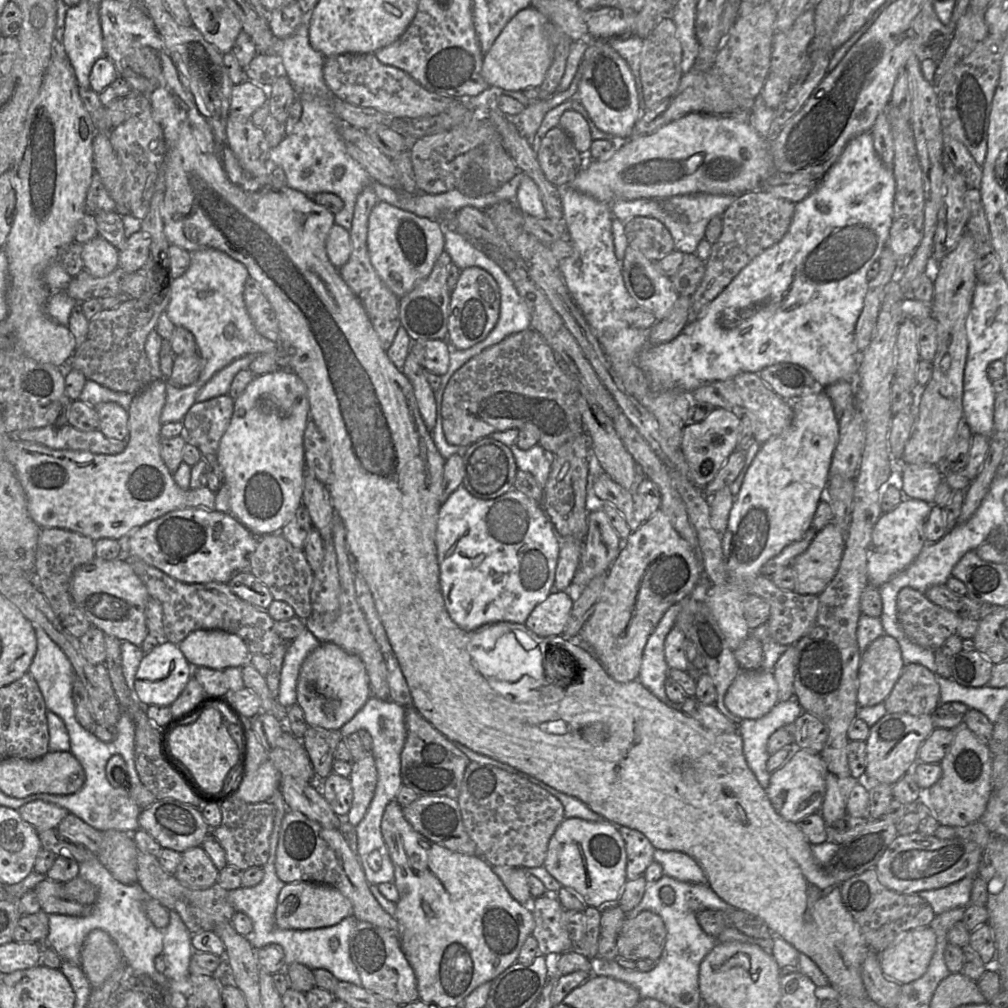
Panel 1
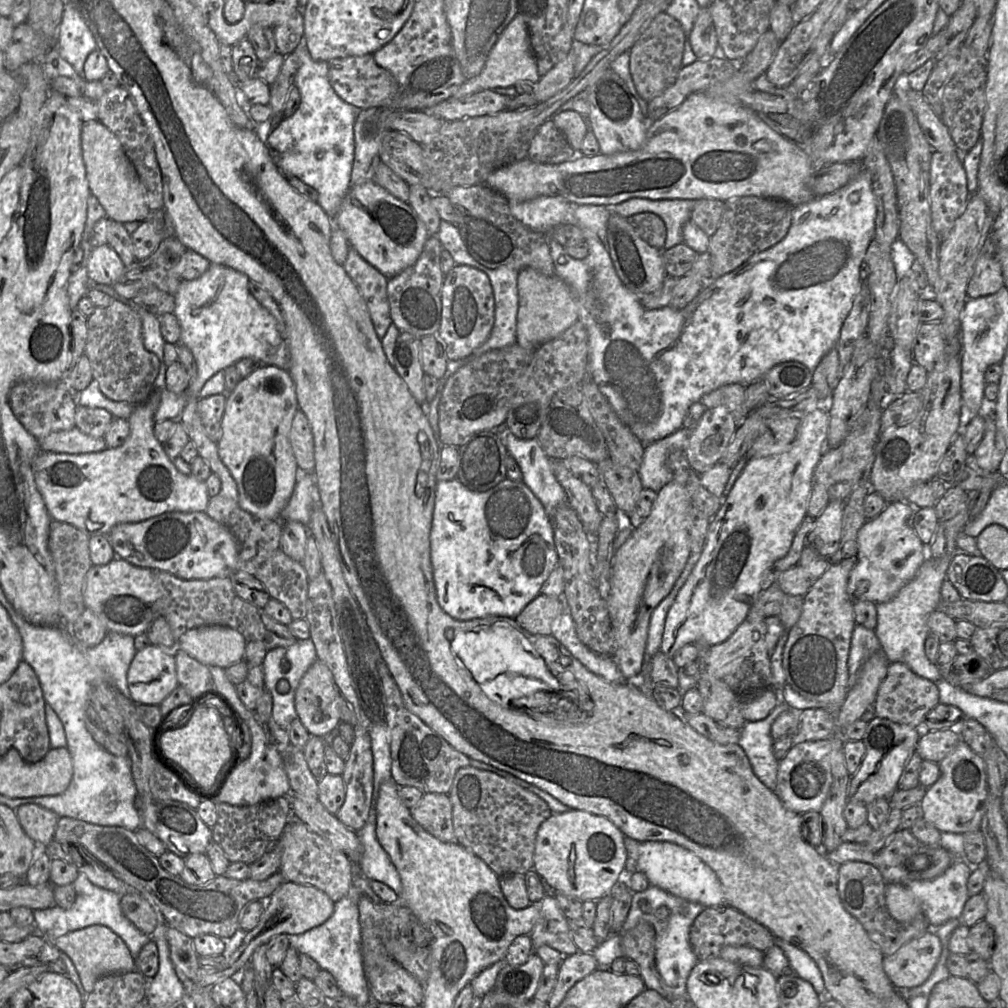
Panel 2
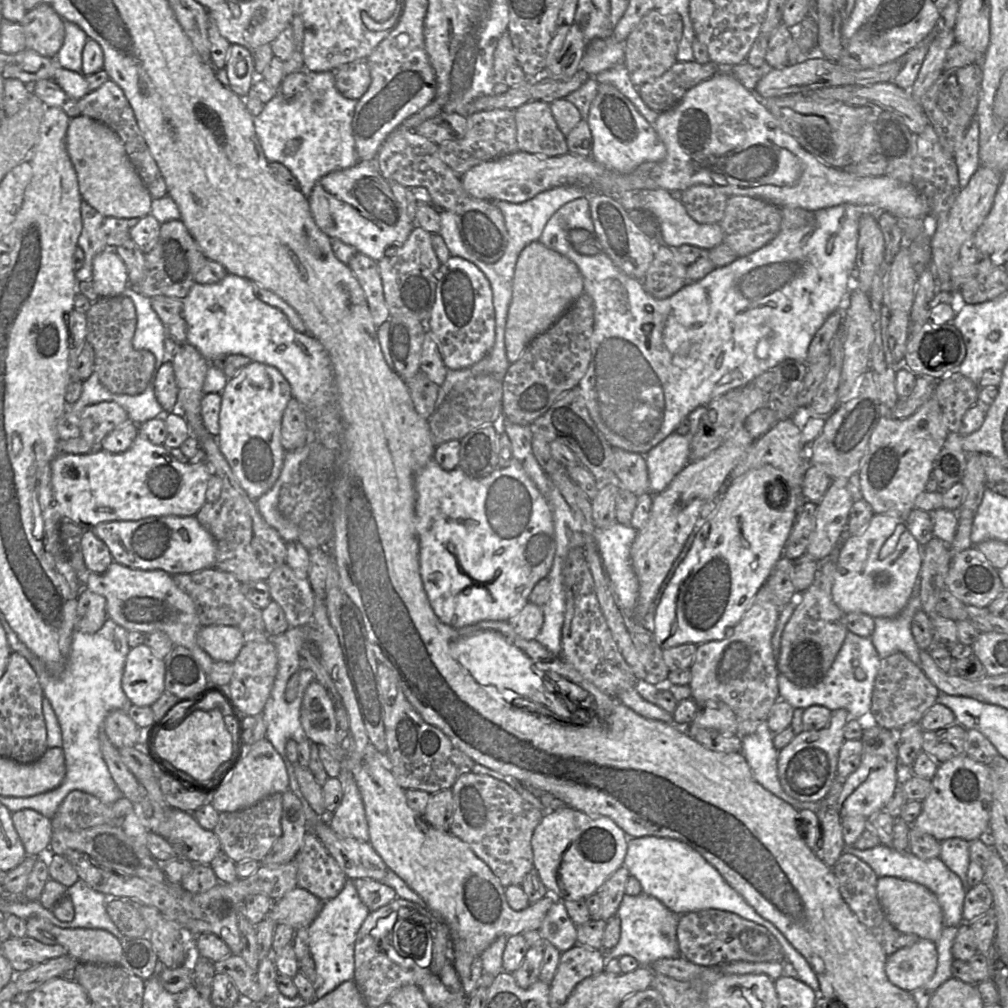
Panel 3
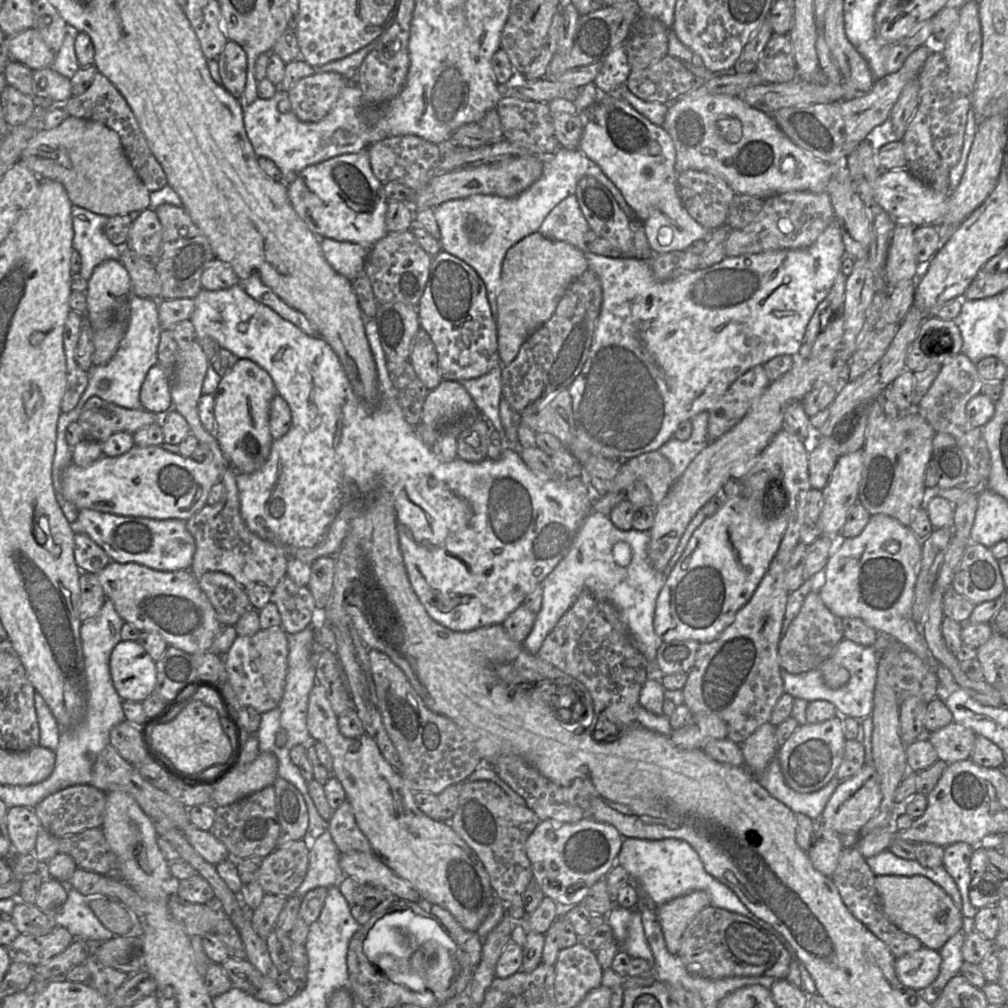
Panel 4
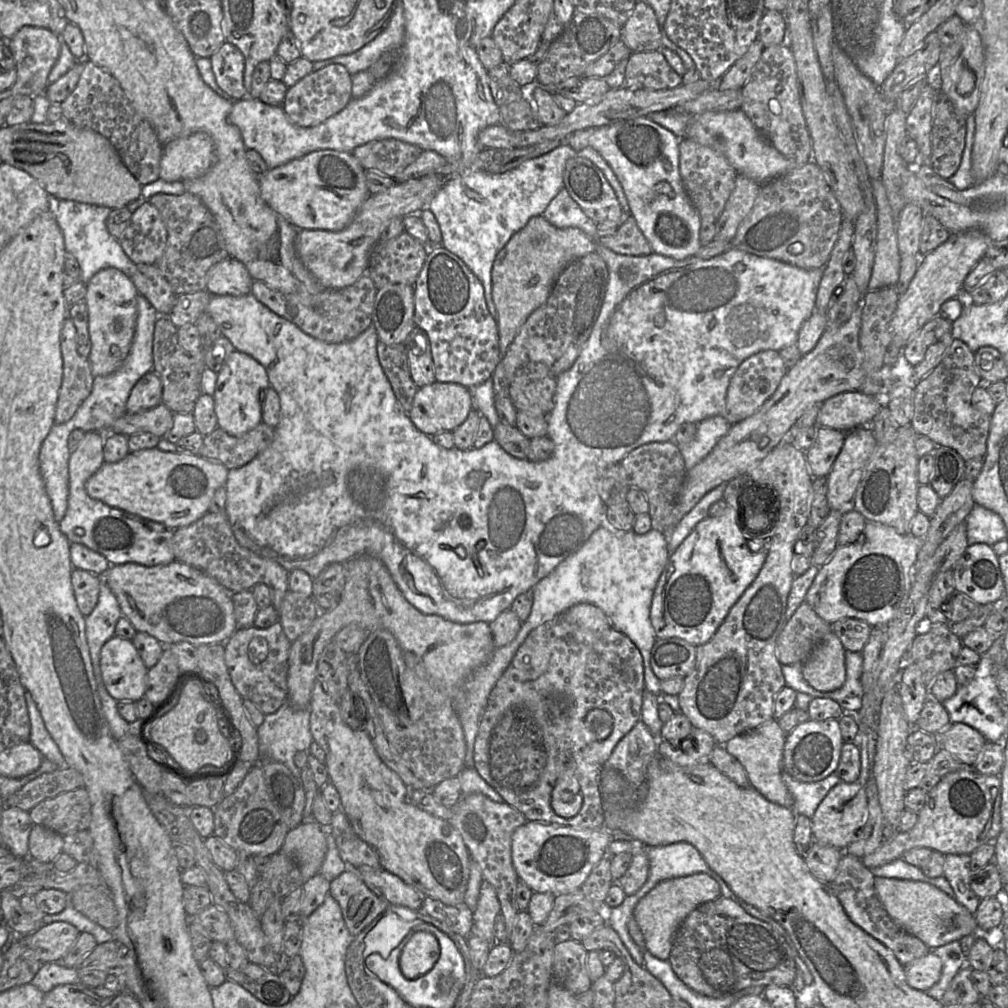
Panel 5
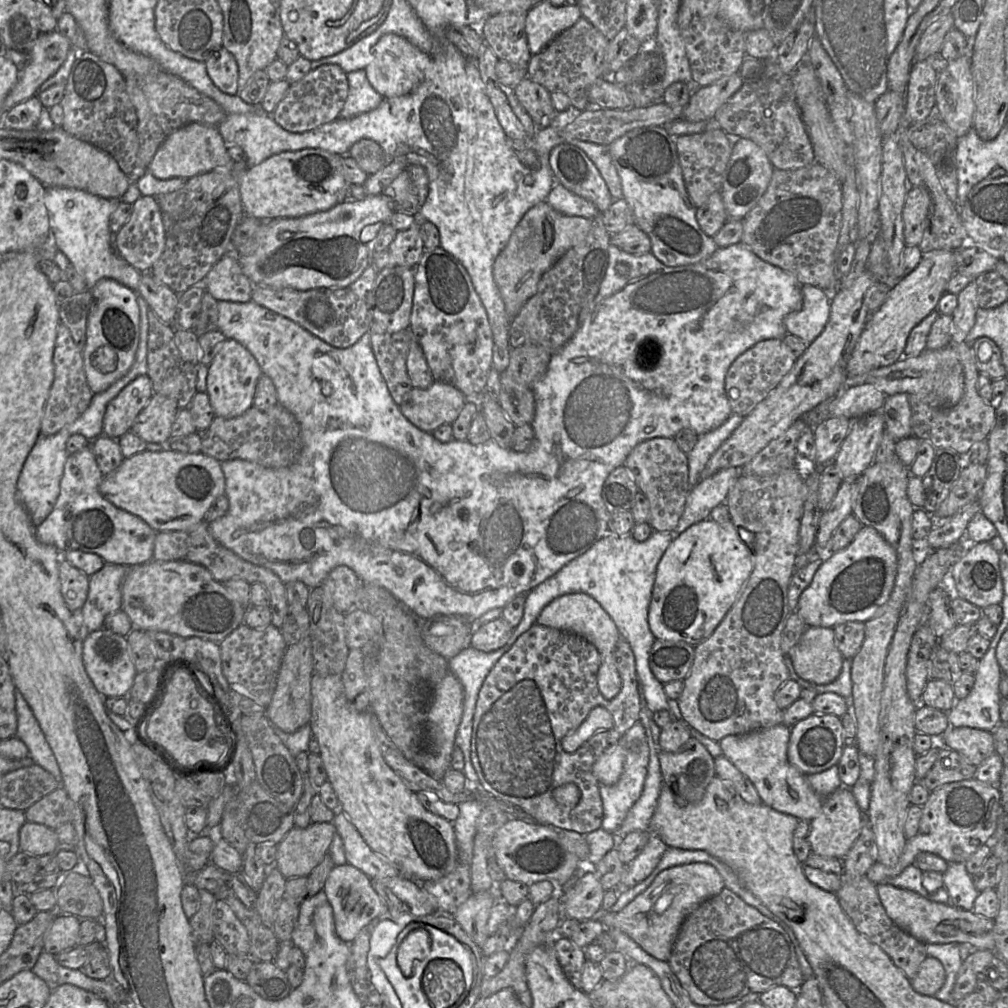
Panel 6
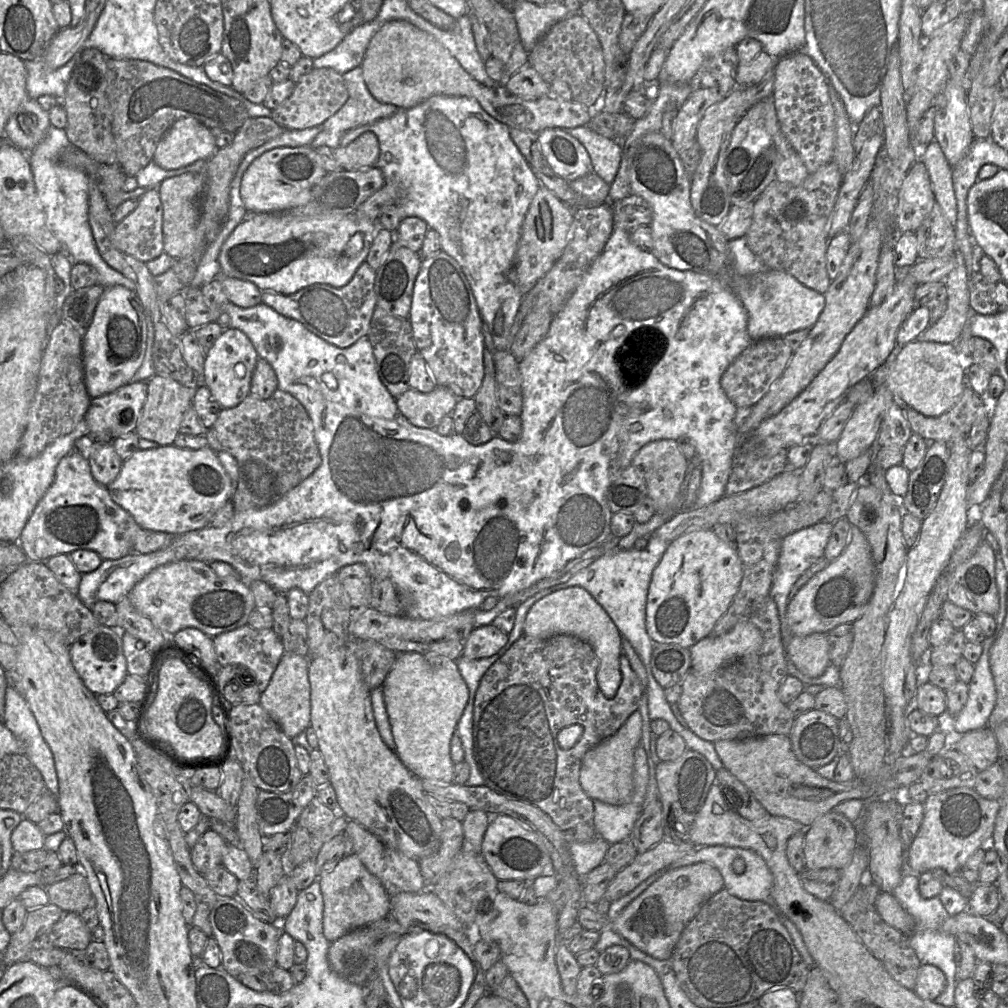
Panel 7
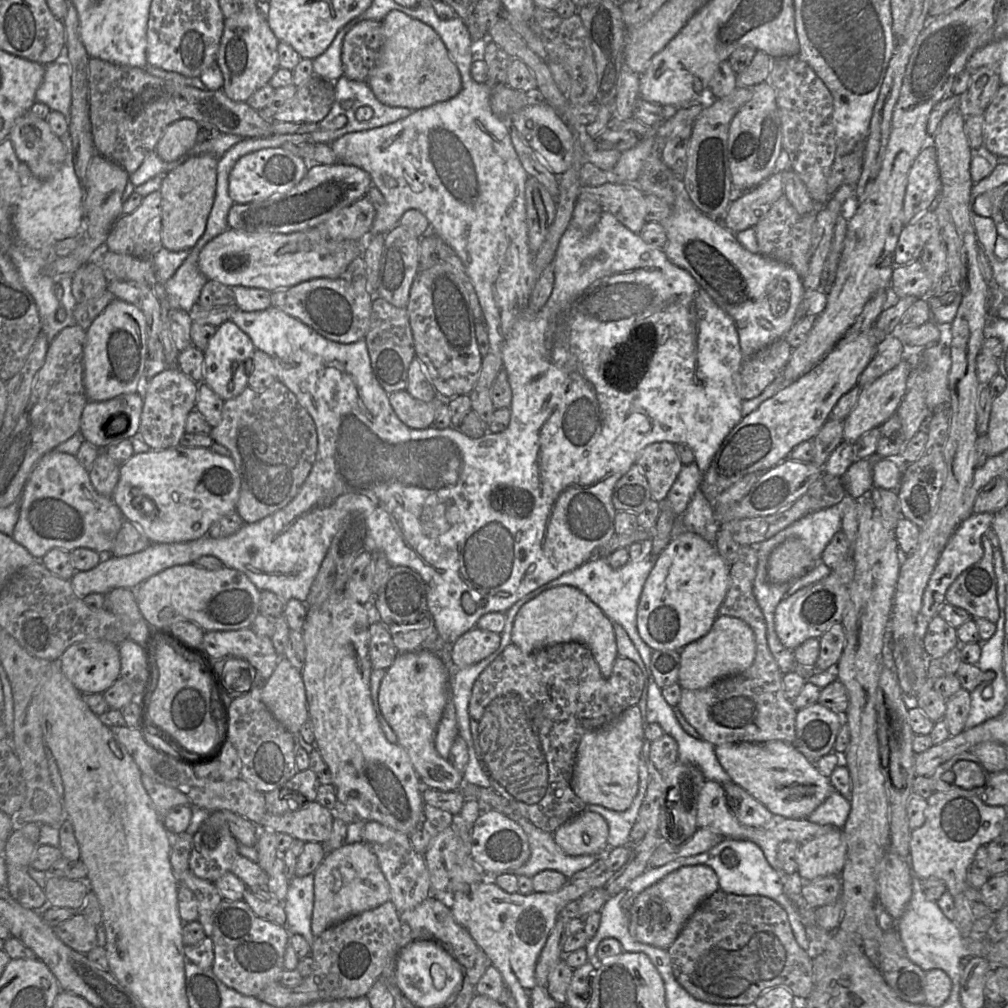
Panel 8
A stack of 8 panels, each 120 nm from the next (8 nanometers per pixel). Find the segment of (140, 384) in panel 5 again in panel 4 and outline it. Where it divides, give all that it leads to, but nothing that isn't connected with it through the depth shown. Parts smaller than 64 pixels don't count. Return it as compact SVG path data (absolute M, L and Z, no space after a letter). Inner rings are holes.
M159 365L151 367L140 389L141 407L163 417L172 409L168 373Z

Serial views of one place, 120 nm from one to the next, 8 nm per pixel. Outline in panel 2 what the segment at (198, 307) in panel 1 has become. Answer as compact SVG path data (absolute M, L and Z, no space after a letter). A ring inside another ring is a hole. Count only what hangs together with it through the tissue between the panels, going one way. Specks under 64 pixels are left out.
M211 263L198 278L182 280L174 295L173 314L181 326L180 343L192 352L197 363L197 377L187 392L175 394L166 387L163 411L156 414L156 423L180 420L189 396L199 396L205 383L217 372L235 365L243 358L255 358L266 365L289 369L290 351L281 336L275 318L251 294L247 275L230 267Z

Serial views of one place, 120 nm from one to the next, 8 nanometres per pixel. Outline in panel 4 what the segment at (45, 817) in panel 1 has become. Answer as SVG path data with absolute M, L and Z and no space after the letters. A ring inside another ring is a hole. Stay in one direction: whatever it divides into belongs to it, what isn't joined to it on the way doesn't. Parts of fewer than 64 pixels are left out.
M9 807L6 815L8 834L15 855L34 854L36 839L42 824L32 808Z

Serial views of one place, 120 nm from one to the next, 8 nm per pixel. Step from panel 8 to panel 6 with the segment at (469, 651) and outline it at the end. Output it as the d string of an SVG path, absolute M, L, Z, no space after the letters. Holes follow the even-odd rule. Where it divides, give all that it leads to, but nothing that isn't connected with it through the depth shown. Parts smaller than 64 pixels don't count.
M502 618L475 627L470 646L482 652L493 652L511 638L513 628Z

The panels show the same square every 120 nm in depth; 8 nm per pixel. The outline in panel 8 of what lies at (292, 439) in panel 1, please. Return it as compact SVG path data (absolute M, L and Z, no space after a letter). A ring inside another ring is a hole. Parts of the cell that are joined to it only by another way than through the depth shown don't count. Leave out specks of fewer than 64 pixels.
M227 320L216 328L204 352L204 380L223 401L238 396L248 386L245 362L252 359L255 351L249 336L233 321Z

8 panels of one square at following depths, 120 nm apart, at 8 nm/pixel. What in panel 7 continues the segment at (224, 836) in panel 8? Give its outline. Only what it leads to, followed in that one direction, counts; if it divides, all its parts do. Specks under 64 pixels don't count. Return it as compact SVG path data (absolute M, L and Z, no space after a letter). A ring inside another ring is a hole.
M209 829L191 848L191 861L200 874L222 866L228 843L217 832Z

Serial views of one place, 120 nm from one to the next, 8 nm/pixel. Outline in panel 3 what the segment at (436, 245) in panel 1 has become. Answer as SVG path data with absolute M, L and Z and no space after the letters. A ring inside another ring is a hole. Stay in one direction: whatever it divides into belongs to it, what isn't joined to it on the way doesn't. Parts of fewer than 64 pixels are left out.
M376 158L330 172L315 184L307 198L312 217L321 231L376 262L384 257L387 248L404 243L416 225L380 174Z

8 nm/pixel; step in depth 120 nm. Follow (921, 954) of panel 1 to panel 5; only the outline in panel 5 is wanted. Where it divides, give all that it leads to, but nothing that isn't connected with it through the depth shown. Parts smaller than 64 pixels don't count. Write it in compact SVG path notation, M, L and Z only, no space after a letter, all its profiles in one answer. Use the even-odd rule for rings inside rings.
M931 950L904 966L908 985L923 992L927 992L940 980L942 969L942 960Z

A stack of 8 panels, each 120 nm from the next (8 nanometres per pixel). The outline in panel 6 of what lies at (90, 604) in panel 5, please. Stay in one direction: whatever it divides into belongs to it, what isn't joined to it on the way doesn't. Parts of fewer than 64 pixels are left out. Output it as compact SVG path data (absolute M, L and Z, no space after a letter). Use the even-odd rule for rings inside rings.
M62 558L59 578L61 593L68 608L79 614L88 597L89 576Z

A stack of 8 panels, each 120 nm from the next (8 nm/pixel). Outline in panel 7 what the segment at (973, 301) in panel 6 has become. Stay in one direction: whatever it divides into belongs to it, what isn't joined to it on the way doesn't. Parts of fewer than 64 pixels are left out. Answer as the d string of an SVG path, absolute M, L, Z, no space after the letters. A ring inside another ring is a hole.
M955 253L956 266L948 274L945 285L947 287L947 310L935 323L932 323L917 340L938 343L955 344L962 336L965 325L970 317L970 291L964 258Z

